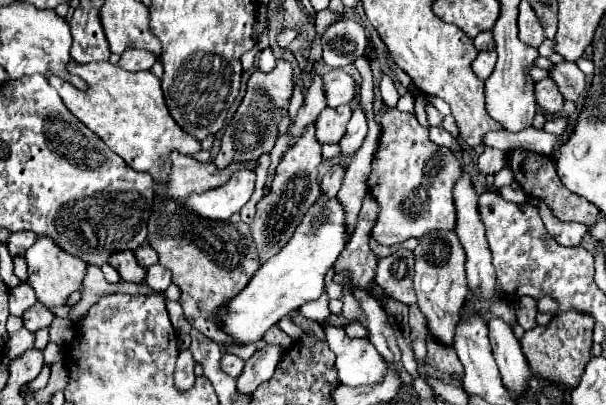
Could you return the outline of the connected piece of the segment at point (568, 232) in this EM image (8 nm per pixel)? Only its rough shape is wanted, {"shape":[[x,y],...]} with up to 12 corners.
{"shape":[[542,201],[538,211],[562,246],[580,245],[588,228],[559,221]]}

